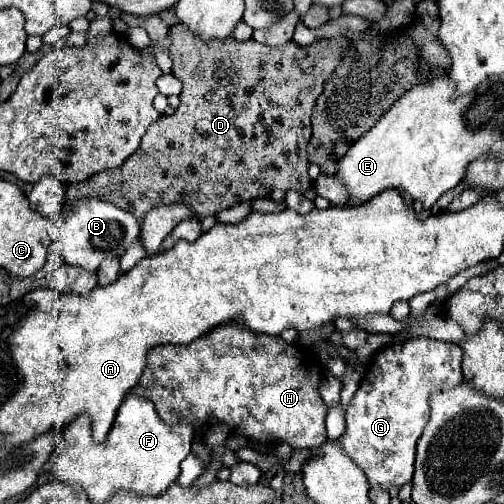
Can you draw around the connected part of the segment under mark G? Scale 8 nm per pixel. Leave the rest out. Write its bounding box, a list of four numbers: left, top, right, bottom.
[339,337,461,487]

